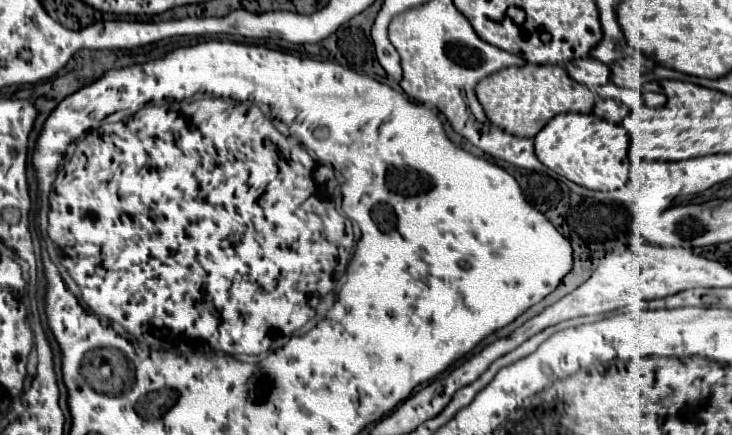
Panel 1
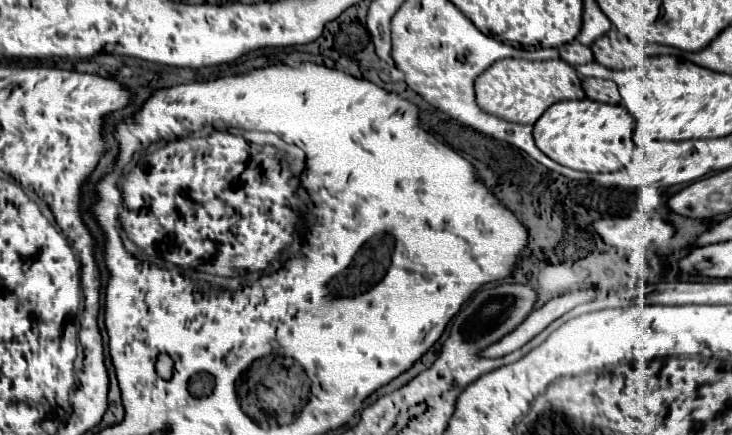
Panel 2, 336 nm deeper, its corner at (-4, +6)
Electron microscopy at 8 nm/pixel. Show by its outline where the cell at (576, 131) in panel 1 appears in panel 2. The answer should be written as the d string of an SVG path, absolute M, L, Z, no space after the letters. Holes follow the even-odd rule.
M565 100L553 104L533 126L537 148L561 166L597 174L617 172L631 162L633 154L633 120L627 108L595 102L595 100Z

